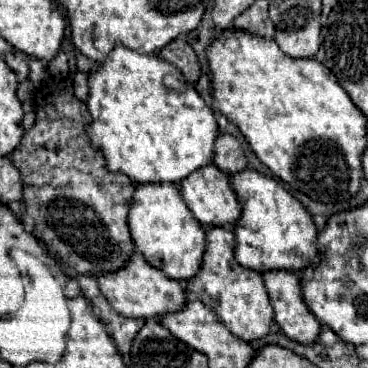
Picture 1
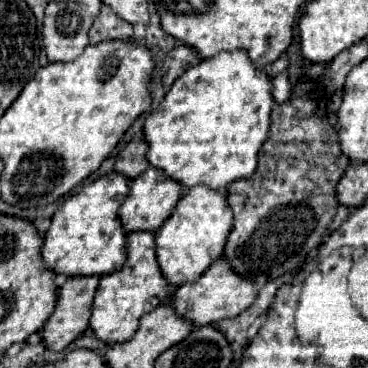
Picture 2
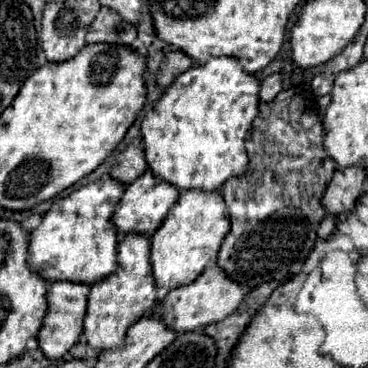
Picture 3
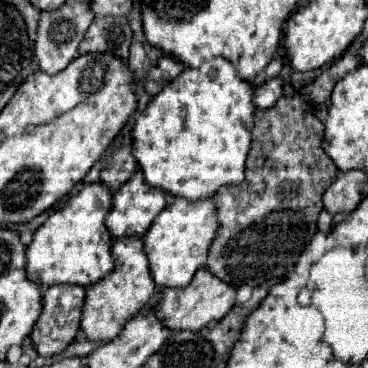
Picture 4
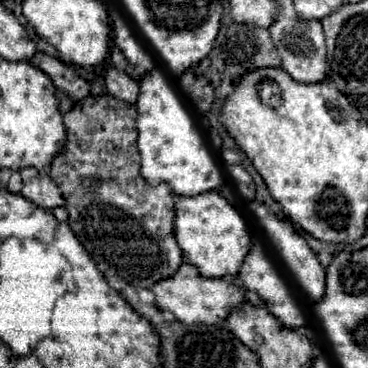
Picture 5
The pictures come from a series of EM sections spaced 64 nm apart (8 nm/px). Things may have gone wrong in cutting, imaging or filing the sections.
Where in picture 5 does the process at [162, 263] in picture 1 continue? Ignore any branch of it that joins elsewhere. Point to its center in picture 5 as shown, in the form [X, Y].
[214, 241]

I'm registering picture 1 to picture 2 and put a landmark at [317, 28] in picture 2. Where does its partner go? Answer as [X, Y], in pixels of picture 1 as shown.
[50, 28]

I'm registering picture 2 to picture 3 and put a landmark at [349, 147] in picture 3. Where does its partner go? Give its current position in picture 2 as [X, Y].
[356, 148]

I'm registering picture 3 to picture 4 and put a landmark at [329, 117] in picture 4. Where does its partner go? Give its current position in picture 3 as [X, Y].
[322, 115]

